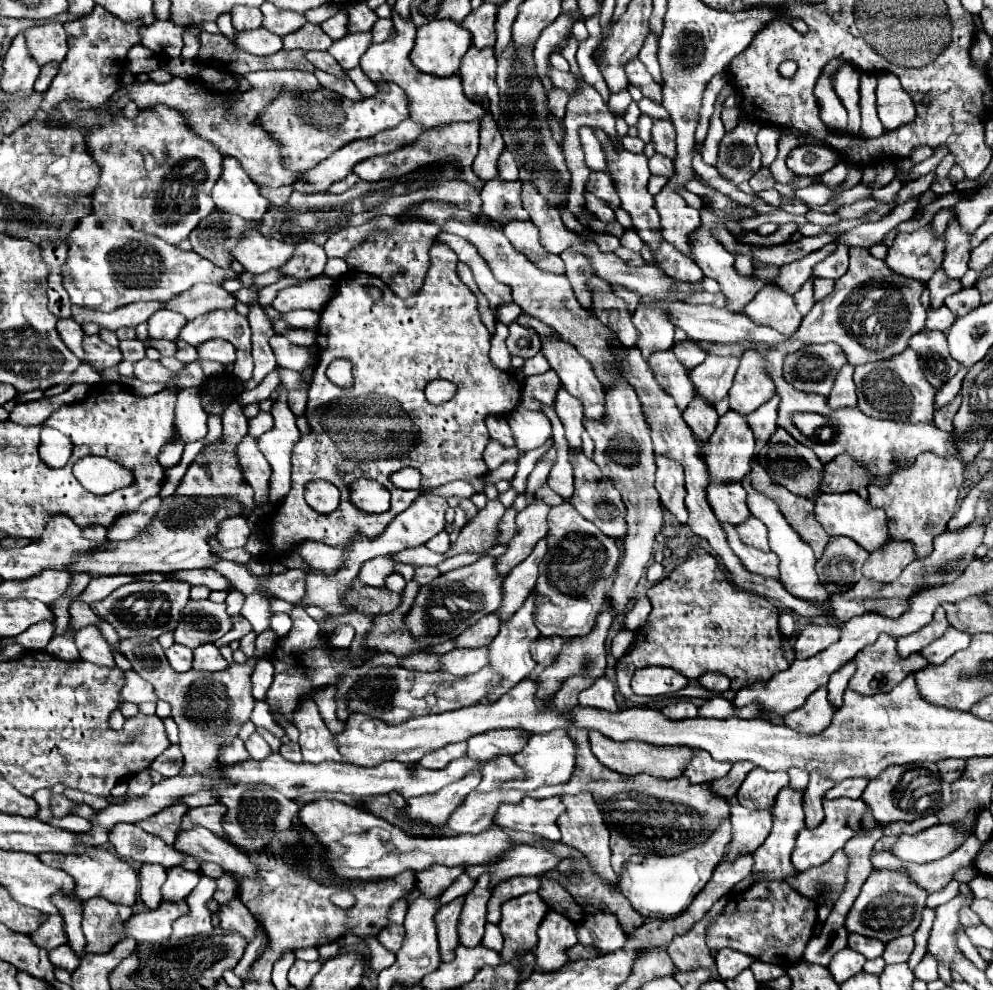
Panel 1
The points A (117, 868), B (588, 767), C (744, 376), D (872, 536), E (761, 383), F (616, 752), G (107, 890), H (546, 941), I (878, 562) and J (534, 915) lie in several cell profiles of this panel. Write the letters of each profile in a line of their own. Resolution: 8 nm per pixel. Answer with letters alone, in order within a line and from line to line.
A G
B
C E
D
F
H
I
J

